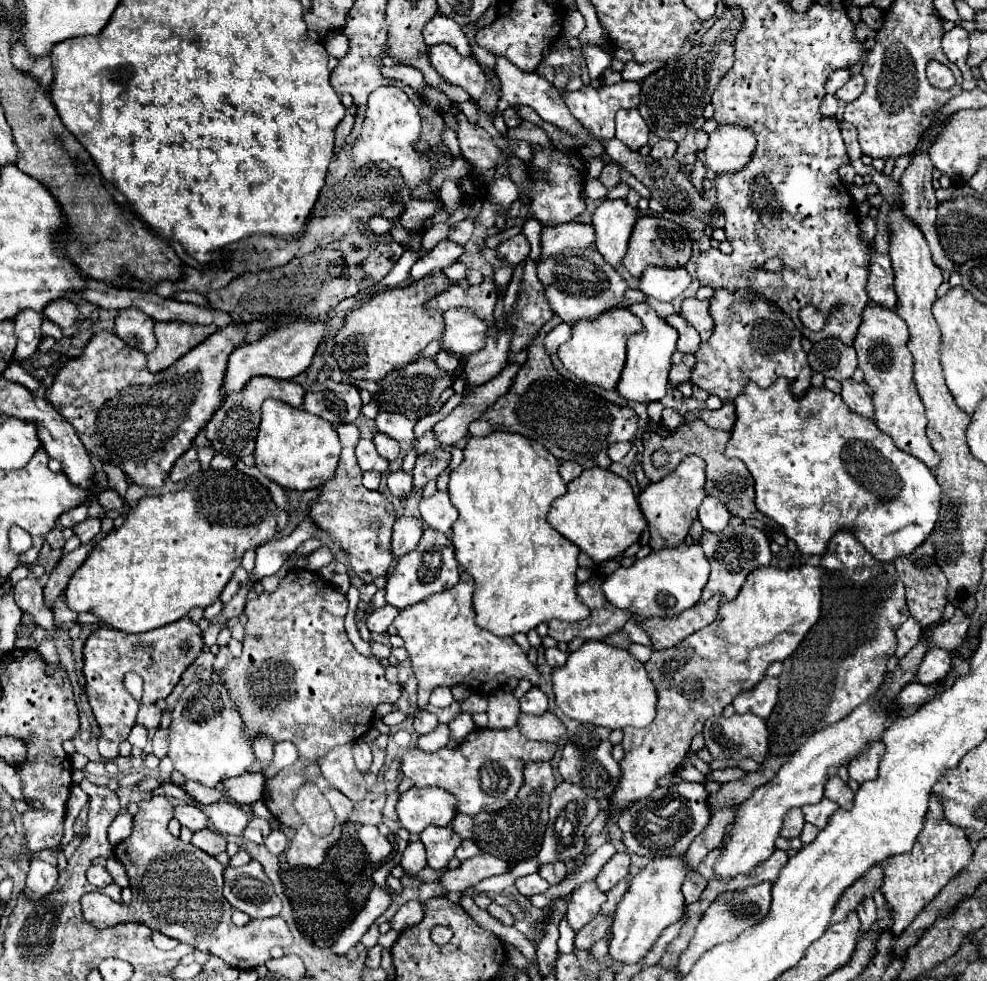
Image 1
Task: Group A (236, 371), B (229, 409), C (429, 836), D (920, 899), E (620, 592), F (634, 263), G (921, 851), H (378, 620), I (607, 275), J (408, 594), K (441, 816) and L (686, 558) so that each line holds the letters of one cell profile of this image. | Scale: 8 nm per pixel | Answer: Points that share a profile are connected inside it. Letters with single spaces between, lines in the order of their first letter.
A
B
C
D G
E L
F
H
I
J
K

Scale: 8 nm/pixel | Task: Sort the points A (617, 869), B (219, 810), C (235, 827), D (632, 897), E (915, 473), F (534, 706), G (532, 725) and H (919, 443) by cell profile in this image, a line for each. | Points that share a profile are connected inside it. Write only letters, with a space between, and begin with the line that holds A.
A
B C
D
E
F
G
H

